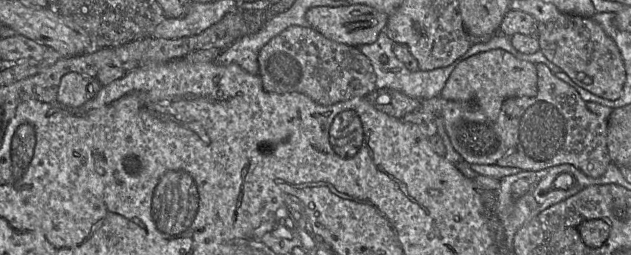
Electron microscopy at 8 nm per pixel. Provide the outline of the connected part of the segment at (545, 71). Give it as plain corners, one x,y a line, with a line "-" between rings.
543,63
535,65
538,78
536,96
508,98
503,102
495,121
490,120
476,103
446,100
440,95
422,100
418,110
442,117
453,148
468,164
516,167
522,171
539,171
561,164
571,164
591,178
601,177
612,162
607,148
608,121
591,112
578,92
557,78
548,66

